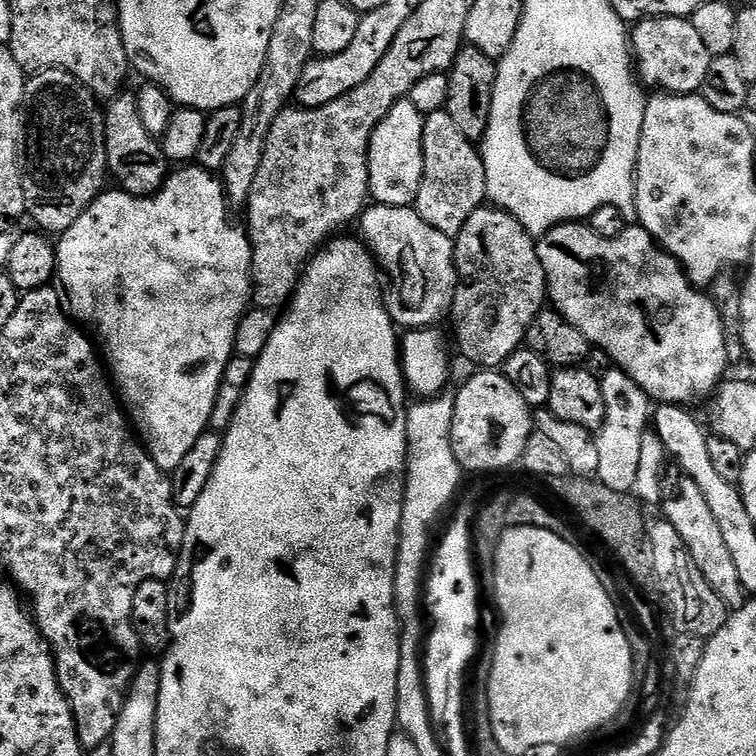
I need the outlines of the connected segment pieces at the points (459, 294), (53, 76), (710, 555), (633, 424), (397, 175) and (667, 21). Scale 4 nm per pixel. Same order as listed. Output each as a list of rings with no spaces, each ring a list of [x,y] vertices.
[[[495,206],[474,210],[466,226],[454,237],[456,300],[451,319],[456,319],[456,344],[480,370],[496,370],[510,354],[525,347],[528,331],[548,300],[546,270],[538,258],[536,240],[508,212]]]
[[[47,68],[44,72],[35,73],[27,81],[26,92],[30,97],[30,107],[27,109],[26,116],[26,155],[22,160],[22,171],[24,173],[24,193],[26,194],[26,206],[28,207],[27,215],[32,216],[32,220],[37,229],[43,230],[45,233],[63,234],[67,228],[74,226],[74,222],[78,222],[78,218],[85,210],[91,206],[96,197],[100,195],[105,187],[104,176],[109,175],[108,159],[106,158],[106,138],[104,137],[104,112],[102,111],[101,101],[93,94],[87,86],[78,78],[74,78],[74,74],[62,71],[61,68]]]
[[[689,490],[689,492],[676,492],[662,504],[663,519],[668,520],[682,534],[682,542],[690,550],[698,570],[702,570],[702,576],[706,582],[710,582],[710,588],[718,598],[730,610],[735,610],[746,602],[746,593],[742,586],[742,578],[738,578],[738,570],[734,566],[734,558],[730,558],[730,550],[726,547],[726,542],[722,538],[722,530],[718,526],[714,513],[710,506],[706,504],[700,492]]]
[[[610,368],[606,374],[601,375],[602,394],[606,401],[606,418],[596,436],[598,442],[598,470],[597,479],[601,484],[619,493],[631,493],[638,475],[639,451],[642,450],[642,438],[649,427],[652,416],[652,401],[645,391],[629,375],[617,368]]]
[[[407,98],[398,101],[386,118],[374,130],[368,151],[371,199],[386,206],[415,205],[418,186],[422,186],[422,130],[424,115]]]
[[[654,16],[651,20],[639,21],[634,32],[634,52],[638,57],[638,72],[645,85],[653,84],[653,89],[663,90],[673,96],[690,96],[699,93],[706,82],[712,55],[706,50],[706,42],[694,30],[691,19],[683,16]]]

